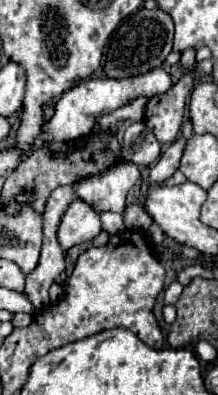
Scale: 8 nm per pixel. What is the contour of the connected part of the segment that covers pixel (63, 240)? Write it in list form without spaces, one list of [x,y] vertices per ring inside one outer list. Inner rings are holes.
[[[75,199],[67,207],[67,211],[61,219],[57,239],[59,239],[61,247],[67,251],[73,245],[79,245],[79,243],[85,243],[85,241],[97,237],[99,231],[101,231],[101,219],[99,219],[99,213],[95,211],[95,207],[85,203],[83,199]]]

